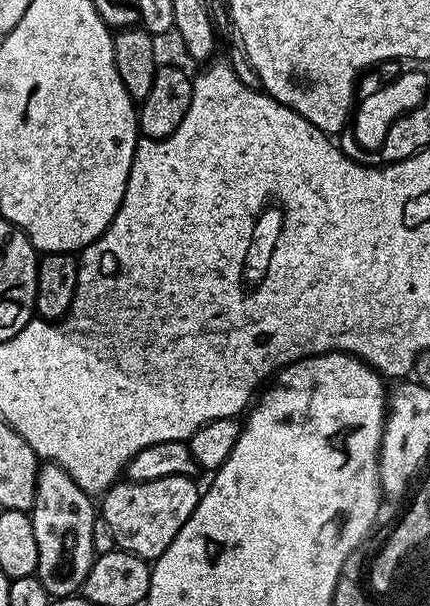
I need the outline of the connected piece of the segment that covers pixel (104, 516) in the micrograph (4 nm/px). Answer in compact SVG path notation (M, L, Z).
M163 476L159 480L130 482L118 480L104 491L99 502L99 518L111 528L114 547L137 554L146 560L156 560L175 540L179 528L187 524L195 512L199 486L190 476Z

